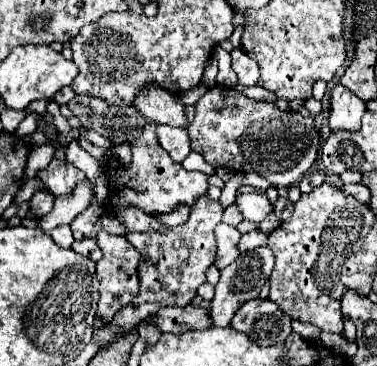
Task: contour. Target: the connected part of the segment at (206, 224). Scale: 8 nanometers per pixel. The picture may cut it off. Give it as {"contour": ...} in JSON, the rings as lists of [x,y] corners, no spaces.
{"contour":[[[205,195],[205,199],[197,201],[197,207],[191,207],[189,221],[179,227],[171,227],[165,231],[147,231],[147,233],[127,233],[129,243],[141,253],[139,275],[141,275],[141,291],[137,299],[125,311],[117,313],[113,323],[121,323],[121,327],[133,327],[133,323],[149,319],[161,307],[185,307],[197,293],[197,287],[205,283],[205,271],[215,261],[217,241],[213,229],[221,223],[221,205]]]}

